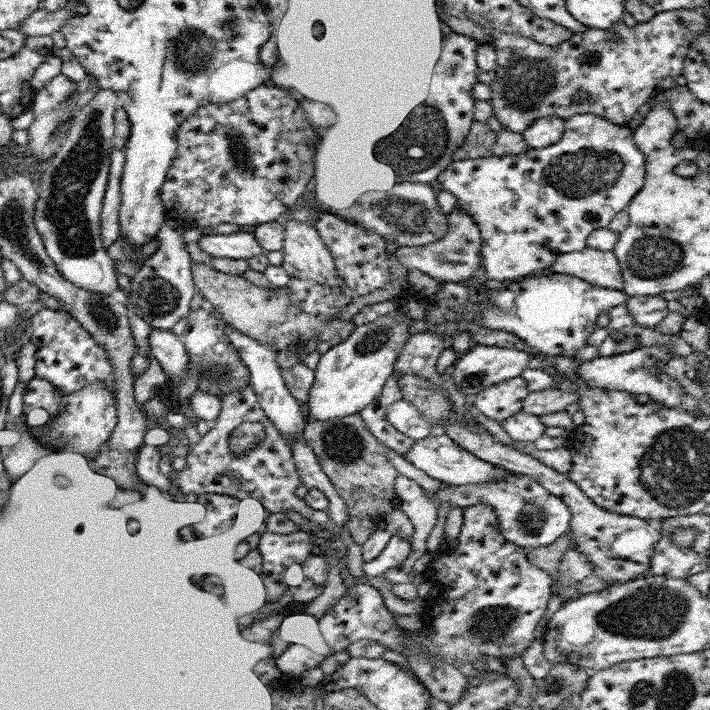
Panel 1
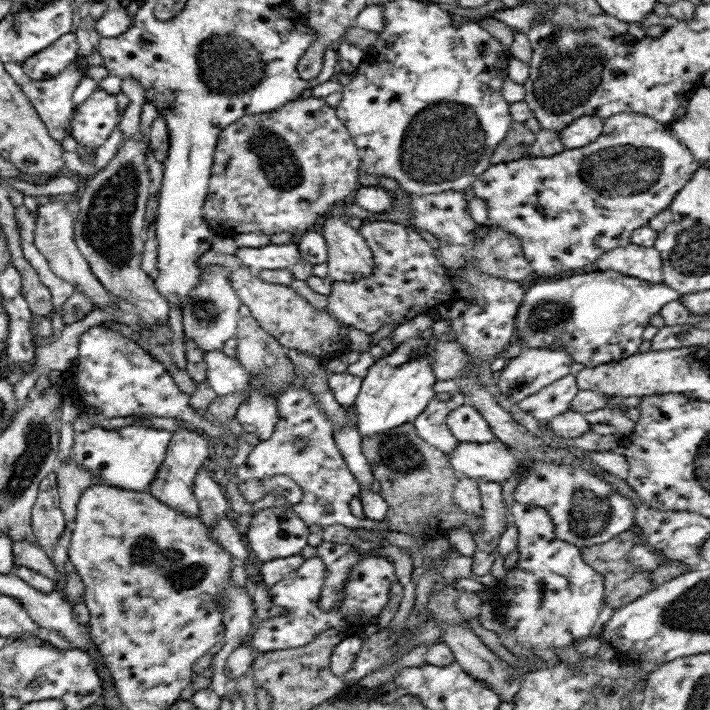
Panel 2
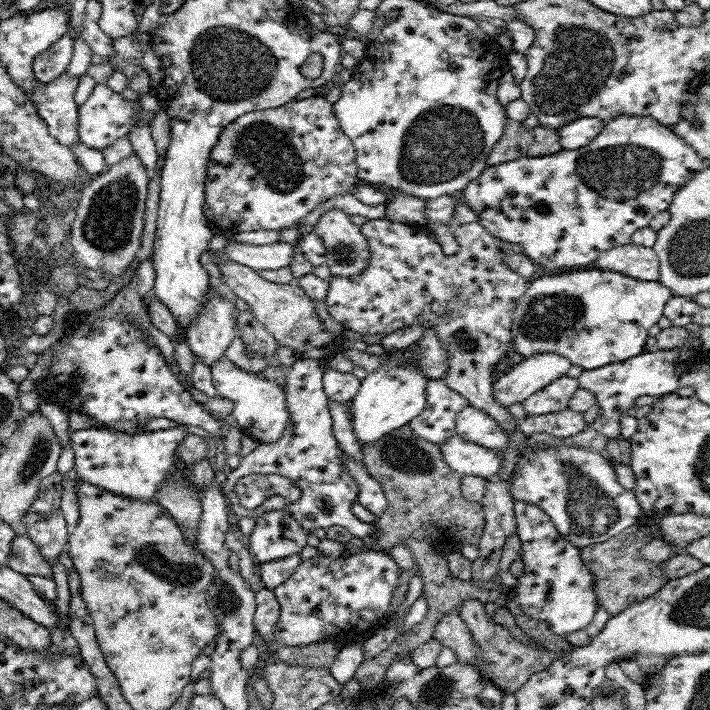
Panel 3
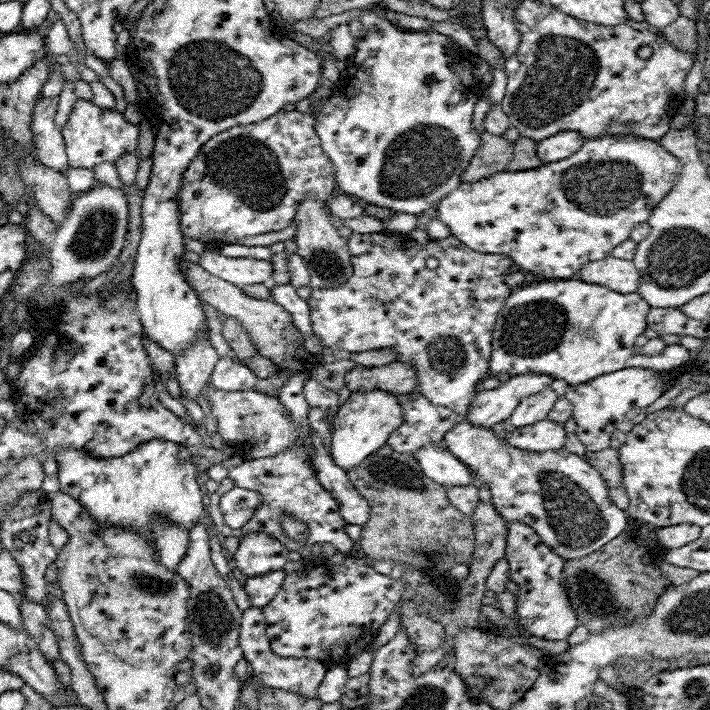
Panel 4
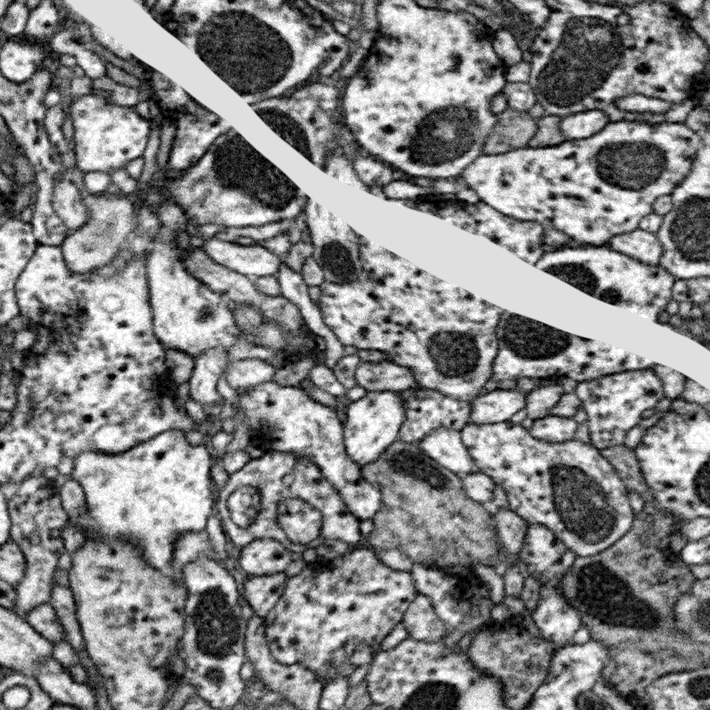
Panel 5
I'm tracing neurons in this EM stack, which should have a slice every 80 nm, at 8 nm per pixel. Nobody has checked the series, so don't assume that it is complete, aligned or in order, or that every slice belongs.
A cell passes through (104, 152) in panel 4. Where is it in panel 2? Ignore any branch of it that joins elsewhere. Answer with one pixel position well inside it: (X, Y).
(94, 120)

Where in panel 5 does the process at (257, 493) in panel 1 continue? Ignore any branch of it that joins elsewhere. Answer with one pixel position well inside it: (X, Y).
(278, 477)

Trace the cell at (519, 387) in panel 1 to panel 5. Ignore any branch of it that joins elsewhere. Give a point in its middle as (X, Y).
(541, 401)

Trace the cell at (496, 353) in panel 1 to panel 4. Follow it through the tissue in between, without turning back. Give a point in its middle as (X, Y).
(489, 409)

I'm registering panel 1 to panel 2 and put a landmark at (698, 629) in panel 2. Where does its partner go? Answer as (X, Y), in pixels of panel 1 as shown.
(639, 634)

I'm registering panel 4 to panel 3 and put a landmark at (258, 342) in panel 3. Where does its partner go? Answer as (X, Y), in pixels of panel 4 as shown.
(241, 358)

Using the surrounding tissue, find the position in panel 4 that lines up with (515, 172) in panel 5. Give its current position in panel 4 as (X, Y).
(486, 202)

